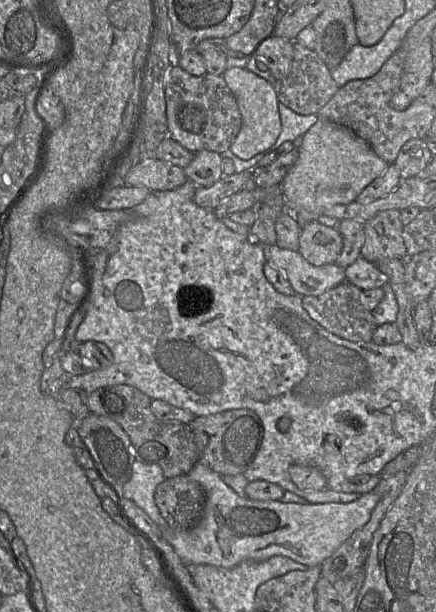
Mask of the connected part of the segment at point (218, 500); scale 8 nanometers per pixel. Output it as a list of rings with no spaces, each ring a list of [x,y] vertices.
[[[198,461],[189,477],[197,482],[206,494],[206,505],[201,521],[189,530],[161,528],[164,538],[185,564],[207,564],[231,568],[245,561],[264,561],[273,556],[284,556],[307,567],[320,566],[358,529],[370,519],[378,502],[378,495],[370,492],[351,503],[291,504],[278,500],[256,501],[239,496],[210,467]]]

